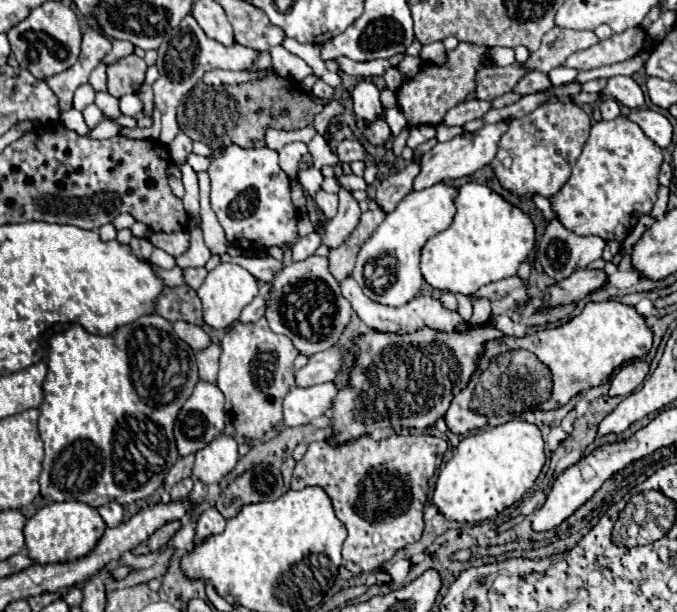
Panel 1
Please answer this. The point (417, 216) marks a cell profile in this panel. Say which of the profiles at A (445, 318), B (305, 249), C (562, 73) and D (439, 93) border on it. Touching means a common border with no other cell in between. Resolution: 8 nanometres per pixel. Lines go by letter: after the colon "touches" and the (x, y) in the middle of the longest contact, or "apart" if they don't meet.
A: touches (378, 301)
B: apart
C: apart
D: apart

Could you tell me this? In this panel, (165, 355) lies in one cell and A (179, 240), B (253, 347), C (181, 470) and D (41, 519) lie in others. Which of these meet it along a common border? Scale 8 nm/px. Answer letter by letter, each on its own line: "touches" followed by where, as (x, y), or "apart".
A: apart
B: apart
C: touches (168, 471)
D: touches (77, 501)

